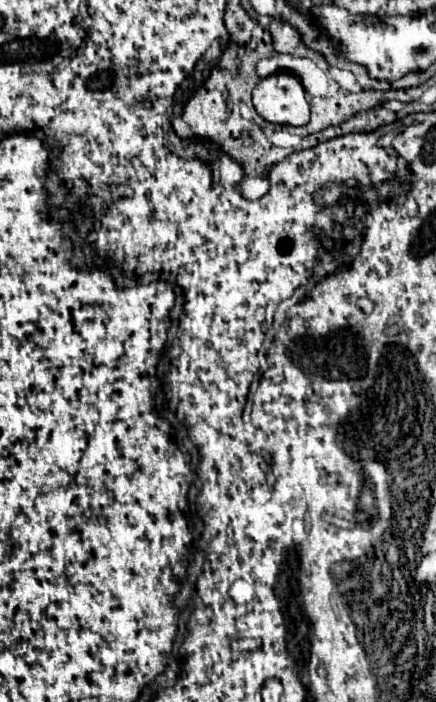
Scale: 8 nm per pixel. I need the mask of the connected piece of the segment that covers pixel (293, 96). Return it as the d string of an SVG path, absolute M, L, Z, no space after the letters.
M271 74L253 88L253 106L271 124L305 126L309 122L309 102L301 80L293 74Z

